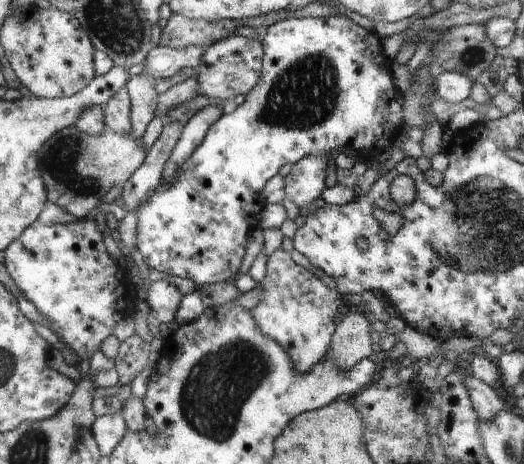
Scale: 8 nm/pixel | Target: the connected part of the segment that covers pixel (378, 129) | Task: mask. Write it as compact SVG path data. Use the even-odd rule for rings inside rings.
M332 16L326 18L302 18L302 19L284 19L278 21L274 25L267 27L268 33L261 42L262 46L262 65L261 75L258 83L246 95L246 101L241 106L236 107L234 111L228 115L223 114L220 119L214 121L208 129L204 140L194 149L194 153L187 158L188 161L180 167L180 171L176 173L176 177L172 181L163 182L154 189L150 199L142 205L142 211L138 215L137 228L137 249L142 254L146 265L153 270L167 273L174 277L186 278L193 281L196 285L212 285L213 283L228 282L230 277L234 277L234 273L240 269L240 263L246 254L246 245L248 245L248 235L250 231L260 226L262 207L249 207L248 205L254 201L261 201L261 193L264 191L265 185L278 175L278 171L282 165L287 163L297 164L298 161L305 159L307 156L318 158L326 158L330 151L348 152L358 157L363 157L365 154L373 153L376 149L389 149L394 147L394 142L397 139L402 125L404 125L404 114L400 109L400 101L394 93L392 87L388 87L390 83L390 73L388 69L381 64L383 55L379 54L383 43L380 33L372 31L370 26L363 28L348 19L346 16Z

